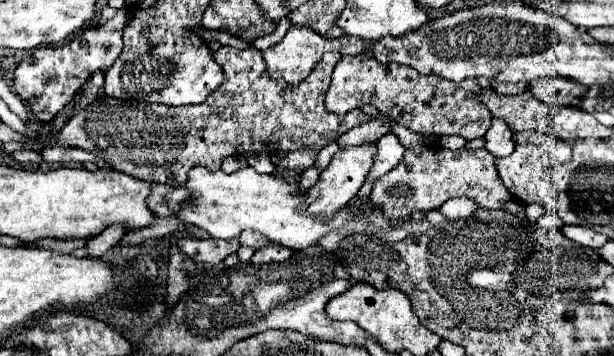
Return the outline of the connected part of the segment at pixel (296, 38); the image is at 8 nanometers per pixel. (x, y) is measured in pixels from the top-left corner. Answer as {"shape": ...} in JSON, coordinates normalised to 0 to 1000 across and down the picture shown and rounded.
{"shape":[[[474,70],[474,81],[464,93],[464,104],[451,126],[428,143],[428,166],[435,177],[435,199],[441,205],[445,222],[458,216],[471,239],[484,239],[487,228],[493,228],[510,199],[513,177],[523,166],[523,154],[529,143],[549,143],[555,154],[581,154],[581,149],[594,143],[594,115],[585,104],[568,104],[568,98],[559,98],[552,110],[533,110],[526,98],[516,98],[513,87],[507,87],[500,76]]]}

